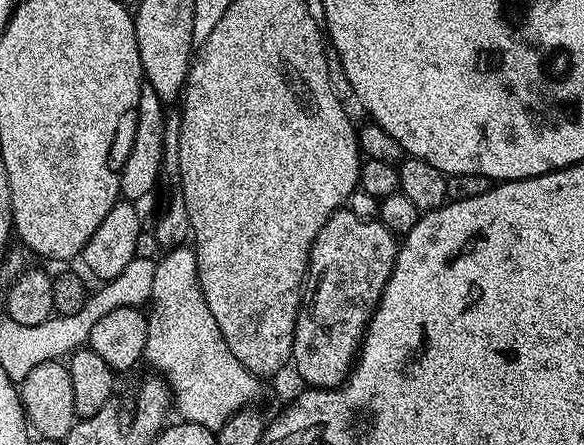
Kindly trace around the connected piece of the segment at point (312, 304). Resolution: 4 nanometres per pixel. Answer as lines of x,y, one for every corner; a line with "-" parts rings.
351,208
341,209
325,220
325,228
317,232
311,245
311,261
307,268
307,281
291,349
293,367
307,381
308,387
329,390
333,386
340,386
349,377
373,312
379,307
389,276
395,271
395,257
398,255
396,235
391,234
389,228
385,228
378,220
370,222
367,218
361,218

